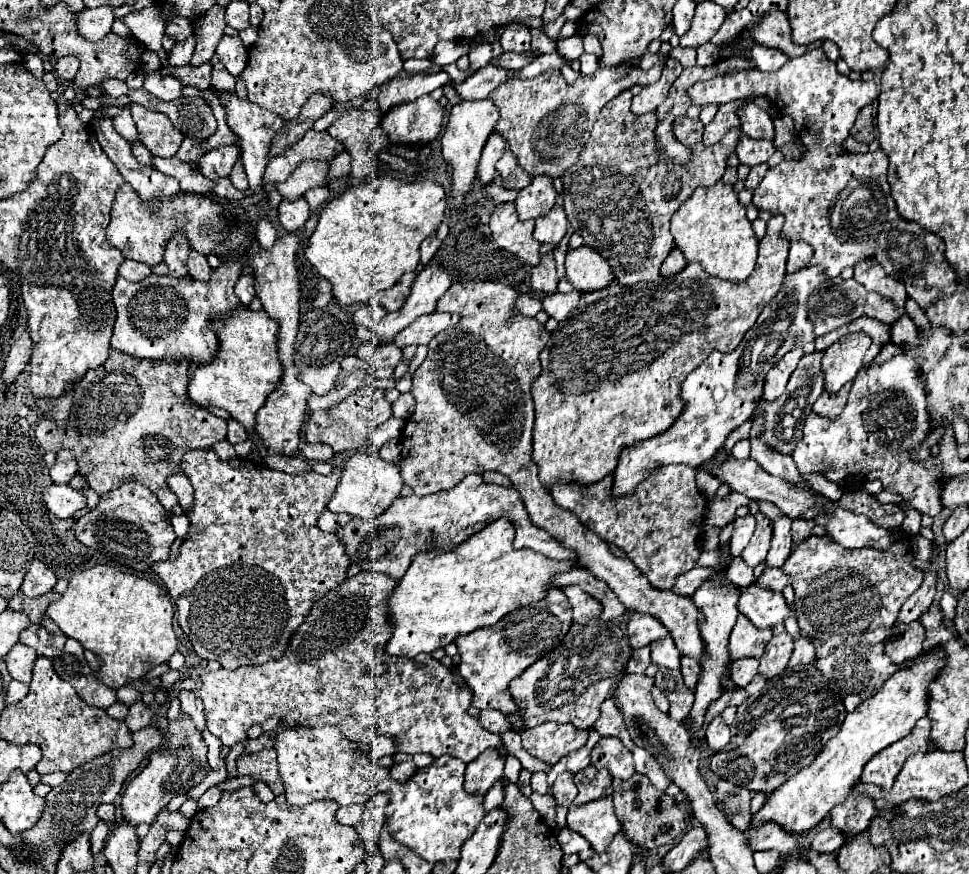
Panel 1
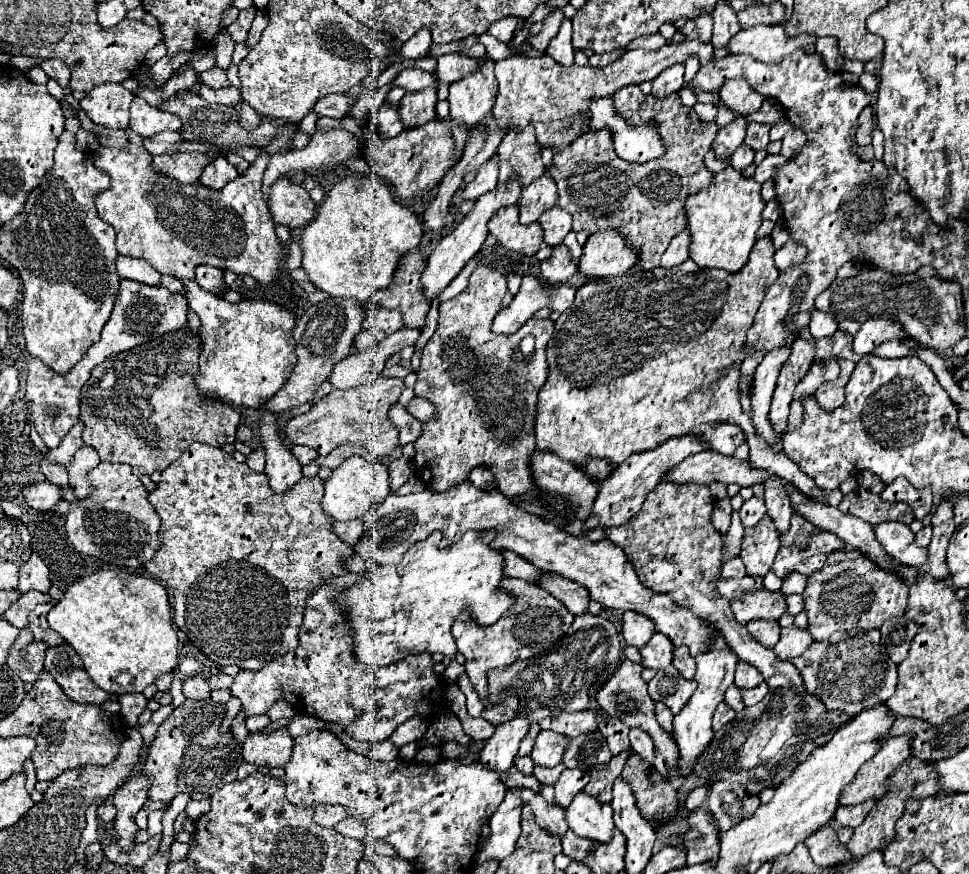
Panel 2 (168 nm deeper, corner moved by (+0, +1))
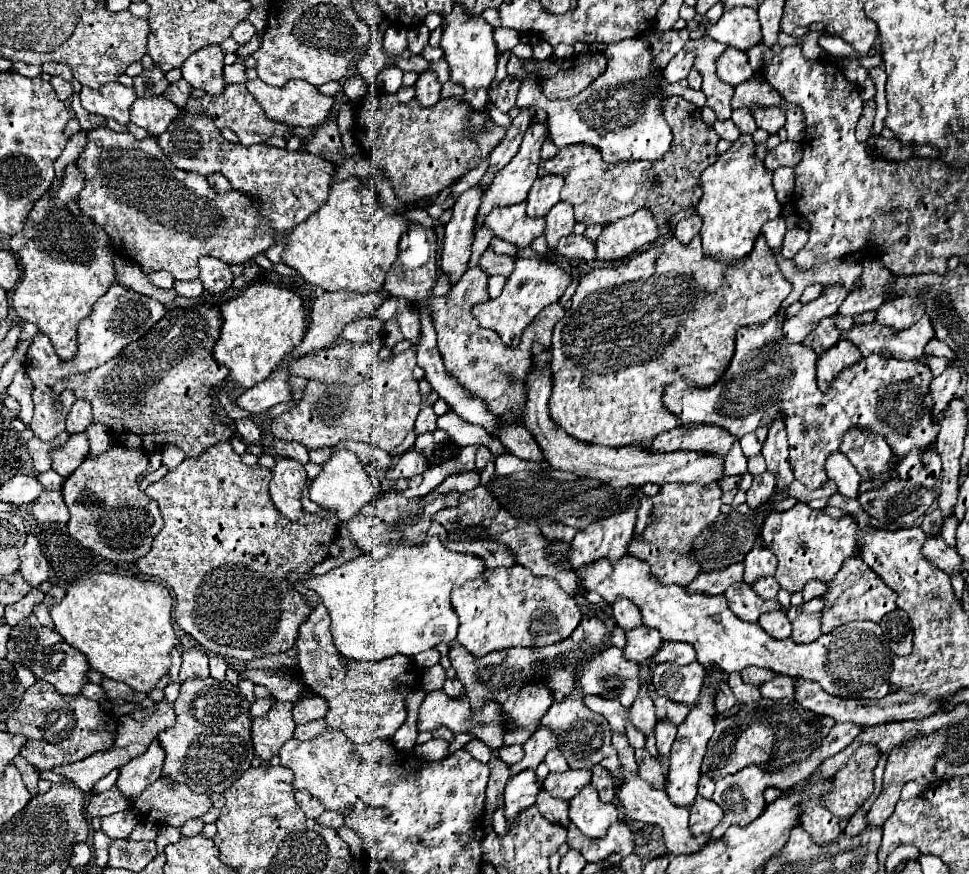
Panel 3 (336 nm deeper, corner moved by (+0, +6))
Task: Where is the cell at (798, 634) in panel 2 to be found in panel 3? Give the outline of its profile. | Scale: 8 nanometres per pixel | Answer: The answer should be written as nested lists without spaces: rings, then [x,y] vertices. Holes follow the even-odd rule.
[[[820,613],[800,615],[796,621],[792,621],[792,639],[796,643],[810,643],[822,635],[820,631]]]

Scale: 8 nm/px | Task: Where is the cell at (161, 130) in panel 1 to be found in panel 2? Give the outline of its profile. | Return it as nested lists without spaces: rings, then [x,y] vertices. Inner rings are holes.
[[[138,96],[134,98],[132,108],[130,108],[130,128],[136,134],[148,138],[148,136],[154,136],[164,130],[178,132],[180,126],[182,126],[182,120],[178,116],[158,110],[158,108],[152,108],[146,104],[146,100],[142,100]]]

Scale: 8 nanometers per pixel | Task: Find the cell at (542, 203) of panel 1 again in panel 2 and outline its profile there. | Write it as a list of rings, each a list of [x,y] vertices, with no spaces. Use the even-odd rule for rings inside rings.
[[[548,174],[536,178],[522,192],[522,200],[520,200],[520,222],[522,224],[536,222],[546,210],[554,208],[556,202],[558,202],[556,182]]]

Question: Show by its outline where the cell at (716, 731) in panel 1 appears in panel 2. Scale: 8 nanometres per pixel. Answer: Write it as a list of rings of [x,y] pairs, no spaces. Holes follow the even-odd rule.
[[[726,702],[718,704],[718,708],[716,708],[716,712],[714,712],[714,730],[720,730],[720,728],[722,728],[724,724],[728,724],[732,718],[734,718],[734,710],[732,710]]]

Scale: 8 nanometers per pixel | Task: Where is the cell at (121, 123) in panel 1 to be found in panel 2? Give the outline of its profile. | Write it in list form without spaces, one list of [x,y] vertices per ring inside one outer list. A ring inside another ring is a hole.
[[[102,84],[92,88],[80,102],[80,108],[94,124],[112,130],[126,130],[130,118],[130,102],[134,94],[120,84]]]

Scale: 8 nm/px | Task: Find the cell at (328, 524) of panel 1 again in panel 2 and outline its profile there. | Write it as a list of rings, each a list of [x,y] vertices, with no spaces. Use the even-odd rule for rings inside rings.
[[[346,520],[346,522],[334,522],[334,534],[340,536],[342,542],[348,546],[356,546],[364,536],[364,522],[362,520]]]

